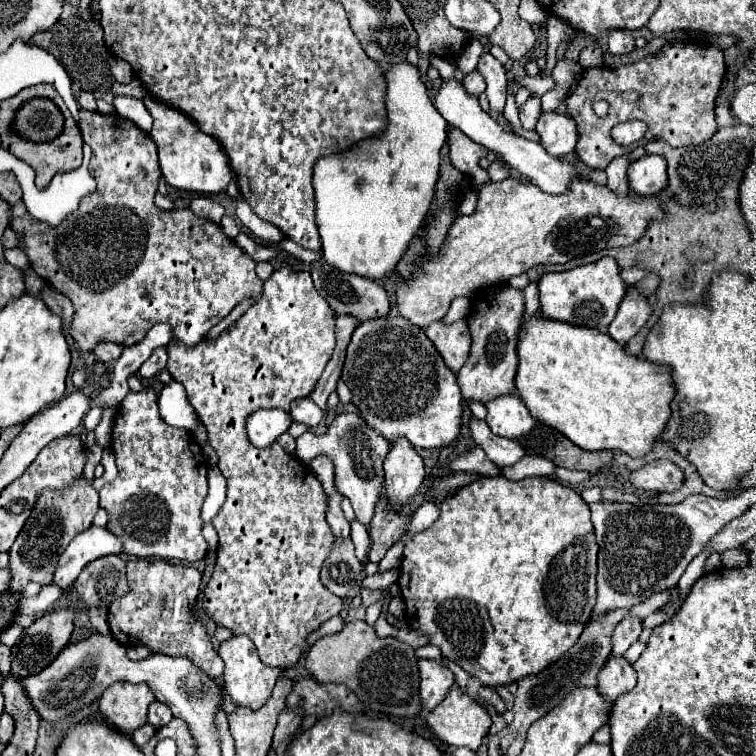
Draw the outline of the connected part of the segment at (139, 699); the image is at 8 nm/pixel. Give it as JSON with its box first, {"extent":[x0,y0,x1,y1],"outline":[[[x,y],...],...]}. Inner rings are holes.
{"extent":[99,681,155,737],"outline":[[[117,681],[103,691],[99,711],[113,729],[131,737],[133,731],[147,723],[147,707],[151,701],[155,701],[155,697],[149,685]]]}

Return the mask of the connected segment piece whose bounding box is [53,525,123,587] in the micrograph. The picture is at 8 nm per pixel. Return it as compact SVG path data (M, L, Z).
M89 527L89 531L75 537L69 547L63 551L57 563L57 571L53 577L53 583L59 587L69 587L77 579L77 575L83 571L85 565L99 557L107 555L121 555L121 539L113 537L113 533L107 533L105 527Z

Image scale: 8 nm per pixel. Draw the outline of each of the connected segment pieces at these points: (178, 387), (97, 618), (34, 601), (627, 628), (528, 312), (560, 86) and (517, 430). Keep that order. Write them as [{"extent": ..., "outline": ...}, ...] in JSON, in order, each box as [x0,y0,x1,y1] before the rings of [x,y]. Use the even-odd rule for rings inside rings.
[{"extent":[159,381,197,431],"outline":[[[171,381],[159,395],[159,411],[167,425],[183,427],[187,431],[195,431],[197,415],[195,409],[187,401],[187,393],[181,383]]]},{"extent":[89,609,111,635],"outline":[[[89,609],[89,615],[91,615],[95,627],[101,629],[99,633],[103,633],[103,635],[109,635],[111,633],[109,631],[109,623],[107,623],[107,611],[105,609]]]},{"extent":[19,585,67,613],"outline":[[[55,585],[41,587],[40,593],[35,597],[24,597],[19,605],[20,613],[45,613],[52,610],[53,604],[67,589]]]},{"extent":[613,617,643,655],"outline":[[[625,617],[613,633],[613,655],[623,655],[637,641],[637,637],[641,635],[641,629],[643,627],[639,619]]]},{"extent":[523,281,539,321],"outline":[[[531,281],[529,285],[523,290],[525,297],[525,312],[524,321],[527,321],[529,317],[532,317],[539,311],[539,290],[538,284],[535,281]]]},{"extent":[541,59,585,113],"outline":[[[569,59],[557,61],[557,65],[555,65],[555,69],[553,69],[555,87],[549,89],[549,91],[541,97],[541,99],[543,99],[543,111],[547,111],[547,113],[557,111],[557,107],[563,105],[565,99],[577,89],[583,71],[585,71],[585,69],[579,65],[579,61],[569,61]]]},{"extent":[485,395,537,439],"outline":[[[517,395],[497,397],[485,403],[485,407],[487,407],[485,421],[495,435],[507,439],[519,439],[537,427],[537,421],[531,417],[531,413]]]}]

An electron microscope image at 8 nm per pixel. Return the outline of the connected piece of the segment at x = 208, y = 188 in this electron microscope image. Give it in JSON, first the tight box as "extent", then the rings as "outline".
{"extent":[143,97,233,193],"outline":[[[153,97],[143,99],[149,113],[153,115],[153,129],[151,129],[151,139],[155,141],[159,149],[159,165],[161,173],[167,181],[167,185],[183,191],[195,191],[195,193],[221,193],[227,189],[229,181],[233,179],[233,171],[229,167],[229,159],[223,153],[221,145],[205,135],[187,115],[181,111],[167,107]]]}

